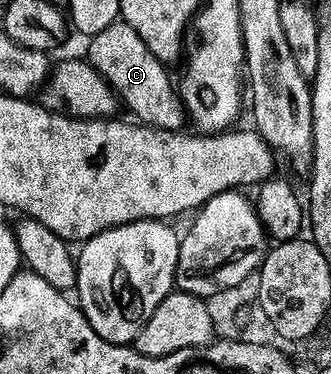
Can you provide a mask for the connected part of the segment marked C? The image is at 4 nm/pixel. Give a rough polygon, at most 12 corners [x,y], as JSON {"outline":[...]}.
{"outline":[[122,19],[86,60],[141,125],[183,130],[165,62]]}

